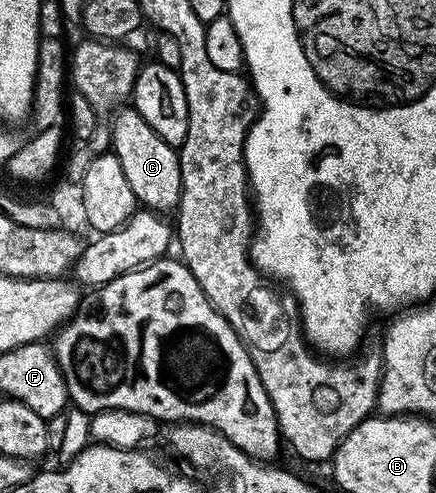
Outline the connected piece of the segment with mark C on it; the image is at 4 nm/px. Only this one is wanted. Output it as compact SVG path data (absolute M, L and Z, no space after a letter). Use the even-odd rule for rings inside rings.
M127 106L114 113L111 124L111 148L121 162L121 170L125 170L125 179L128 180L136 201L144 209L160 214L167 214L170 208L171 211L178 209L181 198L179 153L169 146L169 142L159 137L157 130L153 130L153 126L149 126L149 122L141 118L135 107Z

